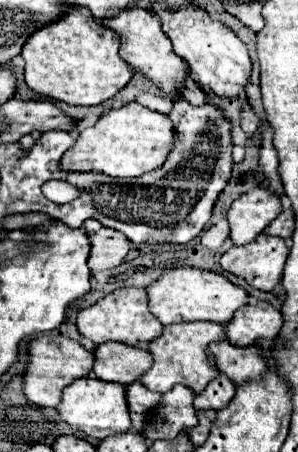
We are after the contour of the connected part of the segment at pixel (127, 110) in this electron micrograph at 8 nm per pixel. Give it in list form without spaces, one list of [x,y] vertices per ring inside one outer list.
[[[138,102],[124,104],[120,110],[106,112],[94,126],[84,128],[74,146],[60,158],[60,168],[64,172],[102,172],[114,178],[142,176],[166,160],[172,144],[172,122],[166,114],[148,110]]]

